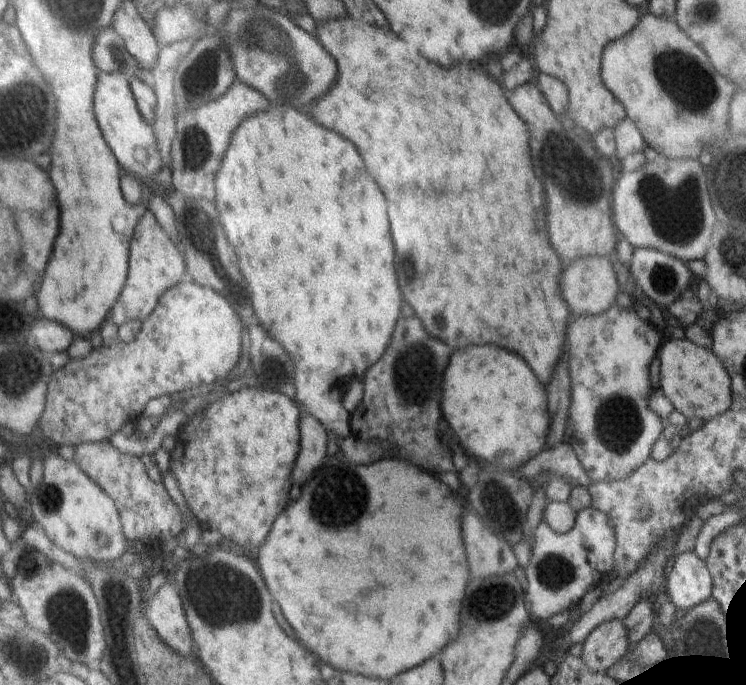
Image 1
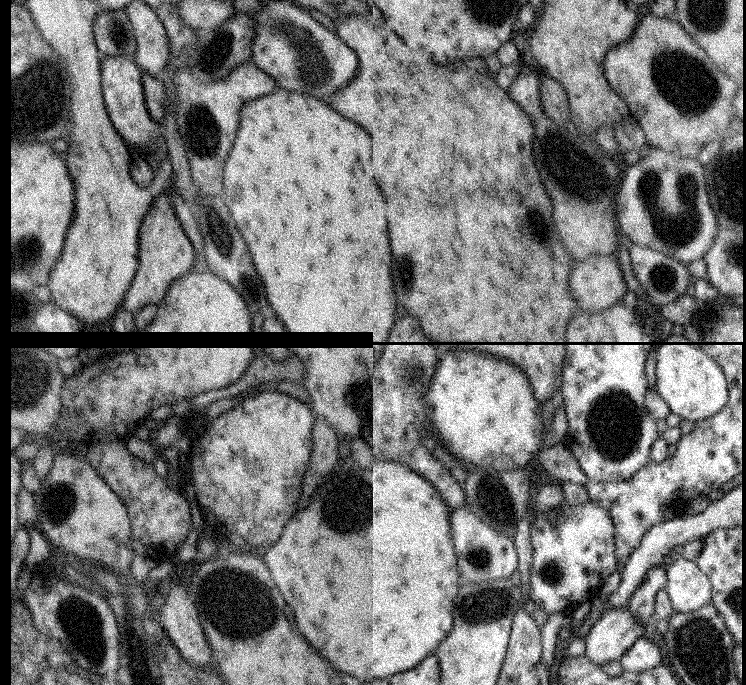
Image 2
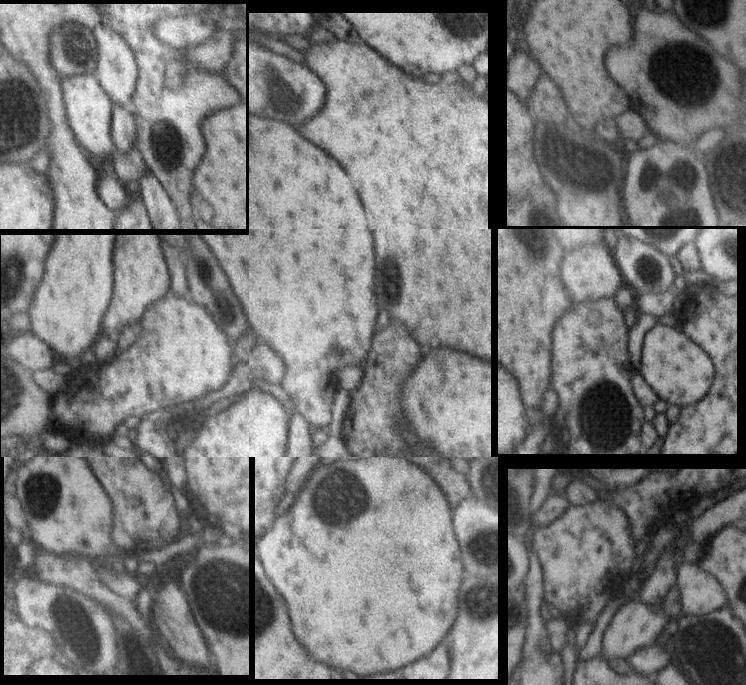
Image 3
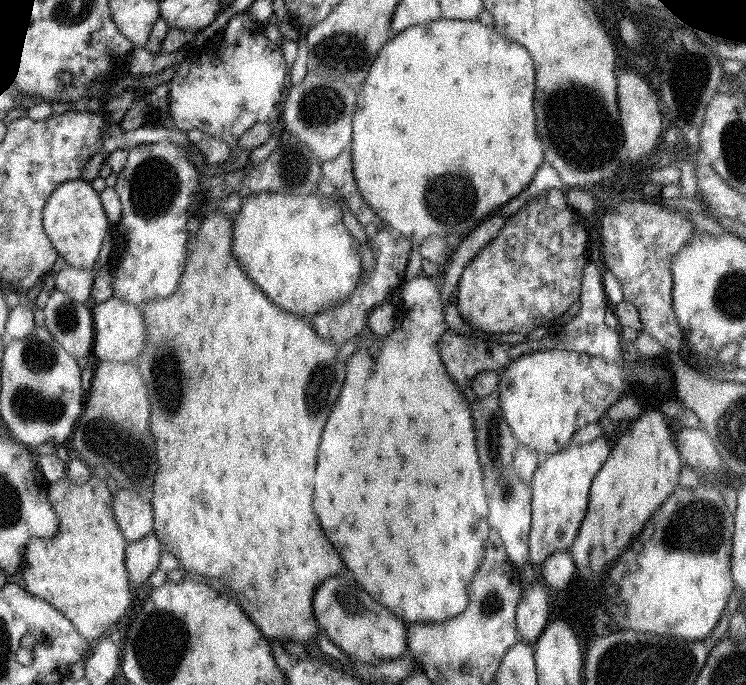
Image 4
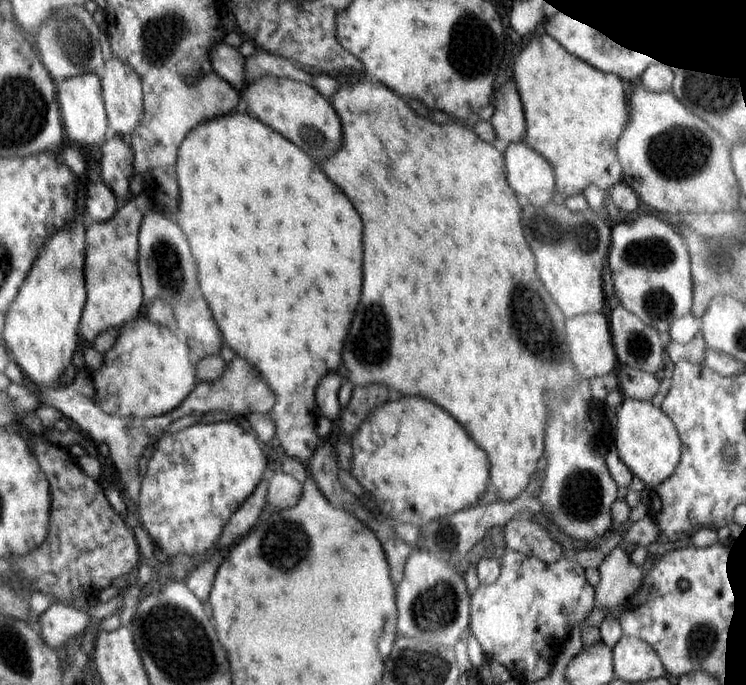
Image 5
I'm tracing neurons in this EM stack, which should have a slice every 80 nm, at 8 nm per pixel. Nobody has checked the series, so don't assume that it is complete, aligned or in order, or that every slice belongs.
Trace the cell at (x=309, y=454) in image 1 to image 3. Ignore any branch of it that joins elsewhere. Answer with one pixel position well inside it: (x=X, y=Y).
(x=301, y=450)

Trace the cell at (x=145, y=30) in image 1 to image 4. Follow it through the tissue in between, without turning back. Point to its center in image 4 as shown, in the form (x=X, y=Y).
(x=516, y=680)

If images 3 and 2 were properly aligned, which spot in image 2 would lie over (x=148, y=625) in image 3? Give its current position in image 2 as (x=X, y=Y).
(x=159, y=633)

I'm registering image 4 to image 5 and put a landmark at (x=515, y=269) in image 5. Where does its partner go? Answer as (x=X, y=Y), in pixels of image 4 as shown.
(x=168, y=420)

